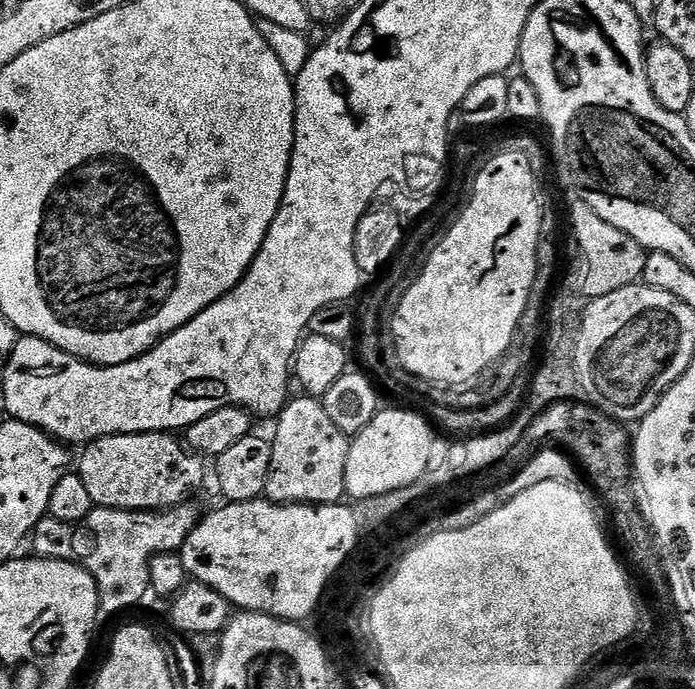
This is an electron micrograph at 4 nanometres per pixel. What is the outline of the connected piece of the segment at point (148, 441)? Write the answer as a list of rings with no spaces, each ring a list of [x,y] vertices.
[[[139,432],[125,436],[103,436],[83,445],[78,474],[90,493],[93,505],[131,512],[155,512],[185,503],[191,497],[188,495],[204,480],[205,461],[181,441],[180,445],[176,438],[171,432]]]

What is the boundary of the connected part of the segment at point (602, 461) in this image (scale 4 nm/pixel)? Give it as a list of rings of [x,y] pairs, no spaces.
[[[565,402],[562,404],[554,404],[552,407],[547,408],[545,412],[541,414],[538,424],[539,427],[544,427],[545,434],[552,439],[549,441],[555,442],[561,449],[571,453],[582,465],[582,468],[582,463],[584,463],[584,468],[588,471],[588,476],[592,479],[593,486],[600,491],[600,496],[605,500],[605,505],[607,505],[609,509],[614,507],[615,504],[634,502],[638,499],[637,493],[634,491],[634,468],[630,455],[630,436],[629,433],[628,436],[624,433],[625,425],[623,423],[613,420],[611,416],[604,415],[604,413],[595,406]]]

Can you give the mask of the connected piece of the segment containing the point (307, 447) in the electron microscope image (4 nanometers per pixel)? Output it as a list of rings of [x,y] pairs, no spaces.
[[[307,394],[293,395],[275,417],[276,433],[270,436],[272,457],[270,458],[270,478],[266,478],[264,496],[274,504],[339,504],[346,493],[346,458],[350,438],[338,426],[330,414],[326,414],[323,399]]]

